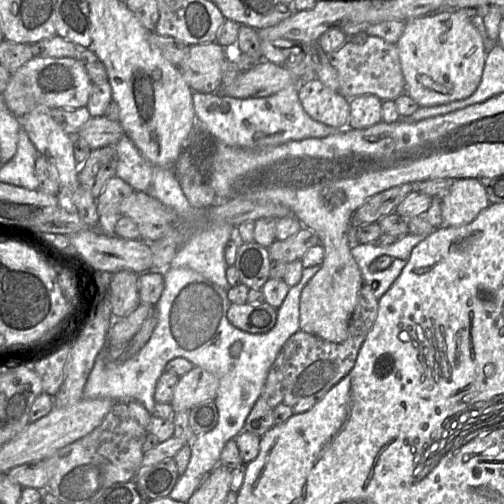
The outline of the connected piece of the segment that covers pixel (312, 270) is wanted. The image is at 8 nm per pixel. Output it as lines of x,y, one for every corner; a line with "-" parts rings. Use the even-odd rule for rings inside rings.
315,265
315,266
303,269
300,281
296,285
291,286
289,288
289,291
288,291
283,303
280,305
279,308
277,308
276,324
274,325
274,327
270,331
268,331
267,333
262,333
262,334
252,334
252,333
242,331
242,330
234,327
229,322
229,320
227,318
227,311
228,311
228,308
229,308
231,303
227,297
227,290
228,289
224,289
224,288
220,287
216,283
206,279
201,274
199,274
198,272
196,272
190,268
187,268
187,267
169,268
166,271
161,271
164,274
165,286
164,286
164,290
161,294
159,301
155,305
155,312
156,312
156,316
158,318
158,323
156,325
153,333
151,334
151,337
149,338
148,342
143,346
143,348
130,359
127,359
125,361
111,361
108,359
107,338
106,338
106,347
104,347
96,356
94,366
93,366
93,368
92,368
92,370
88,376
88,379
86,381
84,391
83,391
83,398
87,398
87,399
110,398
110,399
114,400
115,402
125,402
125,403
127,403
131,400
136,400
136,401
139,401
140,403
142,403
142,405
146,408
146,410
152,414
152,411
153,411
154,406
156,404
156,402
154,400
154,392
155,392
156,383
157,383
159,377
161,376
161,374
164,372
166,364
170,360
177,358
177,357
183,357
183,358
189,360
194,366
199,366
199,367
205,369
206,371
215,375
217,377
217,379
219,380
218,390
216,393
216,397
214,399
216,407
218,409
218,422
212,430
210,430
204,434
201,434
199,436
194,436
194,438
191,442
187,442
187,443
190,443
190,447
191,447
191,456
190,456
189,463
187,465
187,468
186,468
184,474
178,478
173,490
171,491
171,493
168,497
172,498
173,500
179,501
179,502
187,503
189,501
189,499
191,498
191,496
194,494
194,492
197,490
197,488
201,485
201,483
208,477
210,472
220,464
220,455
221,455
221,452
222,452
225,444
230,439
234,439
238,434
240,434
244,430
245,421
246,421
251,409
253,408
255,402
261,396
261,392
263,390
268,372
269,372
272,364
274,363
277,355
279,354
279,352
283,348
283,345
286,343
286,341
293,334
295,334
296,332
298,332
300,330
300,324
299,324
300,295
301,295
301,292
302,292
304,286
320,270
320,268
321,268
321,265

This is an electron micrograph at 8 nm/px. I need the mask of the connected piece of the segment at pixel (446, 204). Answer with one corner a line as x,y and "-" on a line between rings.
463,178
453,180
453,183
441,198
442,226
460,226
472,222
479,213
487,208
490,203
487,197
485,186
476,178

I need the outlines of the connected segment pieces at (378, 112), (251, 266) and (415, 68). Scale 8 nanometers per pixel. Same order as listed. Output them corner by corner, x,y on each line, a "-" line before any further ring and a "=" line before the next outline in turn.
364,94
350,100
349,128
364,129
382,121
382,100
372,94
=
252,241
239,247
234,266
242,284
249,289
261,289
270,278
270,263
268,248
=
438,12
406,22
397,49
407,93
420,107
447,104
471,96
478,88
486,59
484,42
464,12

